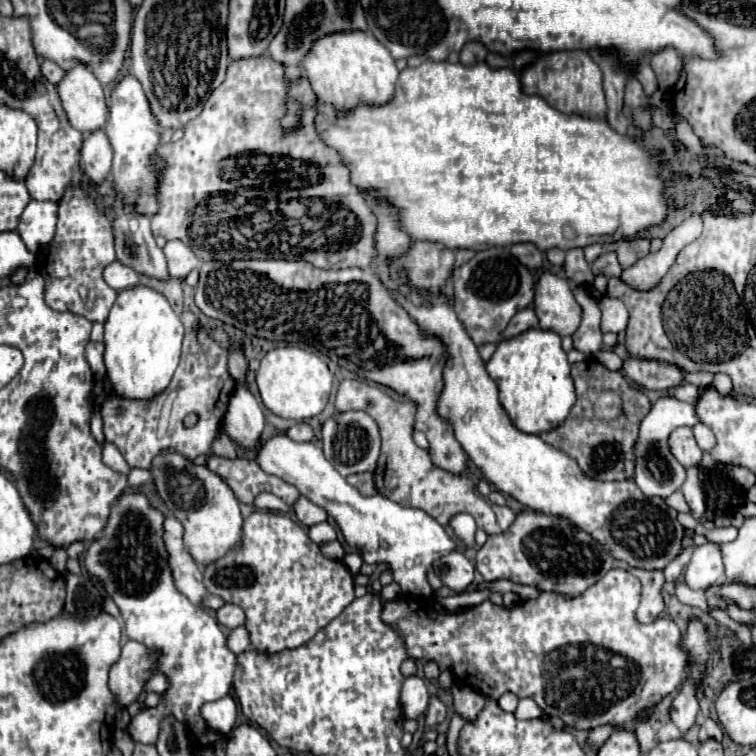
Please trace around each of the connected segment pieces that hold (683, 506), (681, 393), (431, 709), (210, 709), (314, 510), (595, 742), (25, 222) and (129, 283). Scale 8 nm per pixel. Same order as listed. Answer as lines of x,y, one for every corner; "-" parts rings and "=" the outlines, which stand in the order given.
676,490
672,496
668,496
666,502
668,502
668,506
672,506
678,512
690,512
690,508
688,508
688,504
686,504
686,500
684,500
680,490
=
680,384
676,390
674,390
674,396
676,398
680,398
680,400
684,400
684,402
696,402
696,398
698,398
698,394
700,394
700,388
696,388
696,386
692,386
692,384
=
436,696
430,700
430,706
428,706
428,712
426,712
426,724
428,726
436,726
440,722
444,722
446,718
446,708
442,704
442,700
=
224,696
216,702
208,702
200,708
200,716
210,730
216,730
226,736
234,728
236,702
230,696
=
300,496
298,502
292,506
294,512
296,512
296,518
304,524
304,526
314,526
314,524
320,524
320,522
326,522
328,520
328,512
316,504
312,504
308,498
=
602,726
602,728
594,728
592,732
590,732
590,736
588,736
588,742
594,746
594,748
598,748
614,730
618,730
618,726
=
30,200
24,208
18,224
18,234
26,248
36,254
40,246
48,244
56,234
56,202
=
112,262
112,266
104,268
104,280
116,292
126,288
136,288
140,284
138,274
134,270
128,270
128,266
120,266
120,262

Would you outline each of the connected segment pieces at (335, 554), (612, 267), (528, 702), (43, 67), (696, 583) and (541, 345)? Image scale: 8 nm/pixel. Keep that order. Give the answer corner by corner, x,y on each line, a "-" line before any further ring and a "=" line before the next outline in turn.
334,540
330,544
322,544
322,550
324,550
324,556
328,556
328,558
336,558
336,560
344,558
344,548
338,540
=
608,252
608,254
602,254
594,264
592,264
592,272
594,274
604,274
606,278
612,278
612,276
620,276
622,268
618,264
618,258
614,252
=
522,698
518,702
518,708
514,712
514,716
518,720
530,720
530,718
540,718
542,710
536,706
536,702
532,702
532,698
=
44,60
44,62
40,64
40,72
42,72
42,76
44,76
48,82
52,82
52,84
58,84
58,82
62,80
62,76
64,76
64,70
62,70
56,62
52,62
52,60
=
710,542
694,550
690,564
686,566
684,580
692,590
706,590
724,576
722,556
718,544
=
532,328
498,344
494,356
486,364
486,370
492,378
496,378
500,404
508,412
514,426
526,434
538,436
562,426
576,404
566,352
560,346
560,336
550,330

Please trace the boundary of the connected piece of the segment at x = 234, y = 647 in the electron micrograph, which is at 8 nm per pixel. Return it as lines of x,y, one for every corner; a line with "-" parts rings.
244,626
230,630
230,634
226,636
226,646
228,646
234,654
240,654
240,652
248,650
250,642
248,642
248,632
244,630

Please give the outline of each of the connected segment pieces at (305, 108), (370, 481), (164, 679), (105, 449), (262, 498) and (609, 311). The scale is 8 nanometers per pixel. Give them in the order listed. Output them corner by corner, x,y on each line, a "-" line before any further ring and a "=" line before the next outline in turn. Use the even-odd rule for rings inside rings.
268,56
232,60
226,80
210,94
204,110
186,124
182,140
162,144
156,150
156,156
166,162
166,168
158,174
156,184
158,212
150,218
154,236
188,242
194,254
202,260
286,258
306,260
318,268
368,268
376,254
376,218
370,212
364,194
350,182
350,172
340,154
326,146
316,132
316,114
316,94
306,76
288,80
284,68
-
288,100
300,106
298,128
282,128
280,124
288,112
-
284,198
288,198
288,202
308,202
308,210
304,212
304,206
300,206
298,216
292,212
286,216
284,210
278,210
274,216
274,202
284,202
=
370,472
366,474
350,474
346,478
362,496
374,496
376,494
376,486
374,486
374,478
=
164,674
152,676
152,678
148,680
148,684
146,684
146,692
158,692
158,694
162,694
162,692
168,690
168,688
170,688
170,680
168,680
168,676
164,676
=
102,442
102,458
104,458
104,462
106,462
112,470
122,472
122,474
128,474
130,466
124,462
120,450
118,450
114,444
110,444
110,442
=
263,492
256,497
254,506
260,509
269,509
283,513
287,513
291,510
291,507
284,503
280,498
267,492
=
602,296
600,298
600,310
602,310
602,332
622,332
628,326
628,310
622,300

